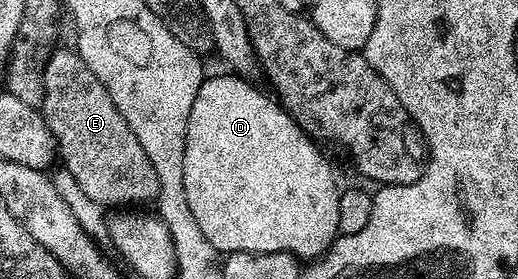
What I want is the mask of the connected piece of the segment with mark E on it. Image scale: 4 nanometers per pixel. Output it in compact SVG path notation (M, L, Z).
M62 47L55 48L54 52L50 54L49 61L45 67L45 94L42 96L42 103L40 106L40 112L42 117L46 121L46 126L49 129L49 133L54 136L55 150L60 161L63 161L63 168L75 183L80 191L83 191L85 197L97 203L106 209L114 209L117 207L132 207L135 205L144 205L140 203L146 203L148 201L153 202L159 193L159 179L156 176L156 169L152 167L151 160L148 159L148 155L145 154L144 149L140 146L140 141L136 139L136 135L132 134L132 129L128 127L127 120L120 115L119 109L114 103L112 103L111 96L108 95L107 89L100 79L92 73L92 69L88 67L85 61L79 56L77 50L73 48L62 49Z

